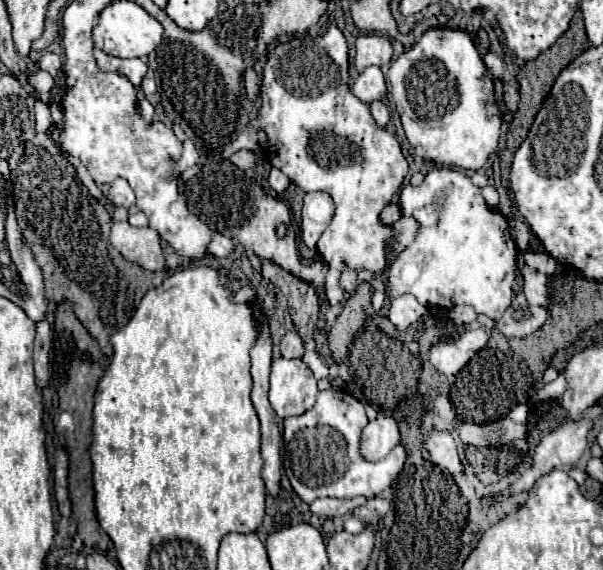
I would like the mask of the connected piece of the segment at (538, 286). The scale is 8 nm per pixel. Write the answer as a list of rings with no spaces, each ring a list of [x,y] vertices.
[[[524,265],[524,267],[520,269],[520,273],[522,273],[522,279],[524,279],[522,291],[524,291],[528,303],[532,303],[532,305],[542,305],[542,307],[544,307],[544,305],[548,303],[548,289],[546,289],[548,277],[546,277],[546,275],[540,275],[538,271],[530,269],[528,265]]]

